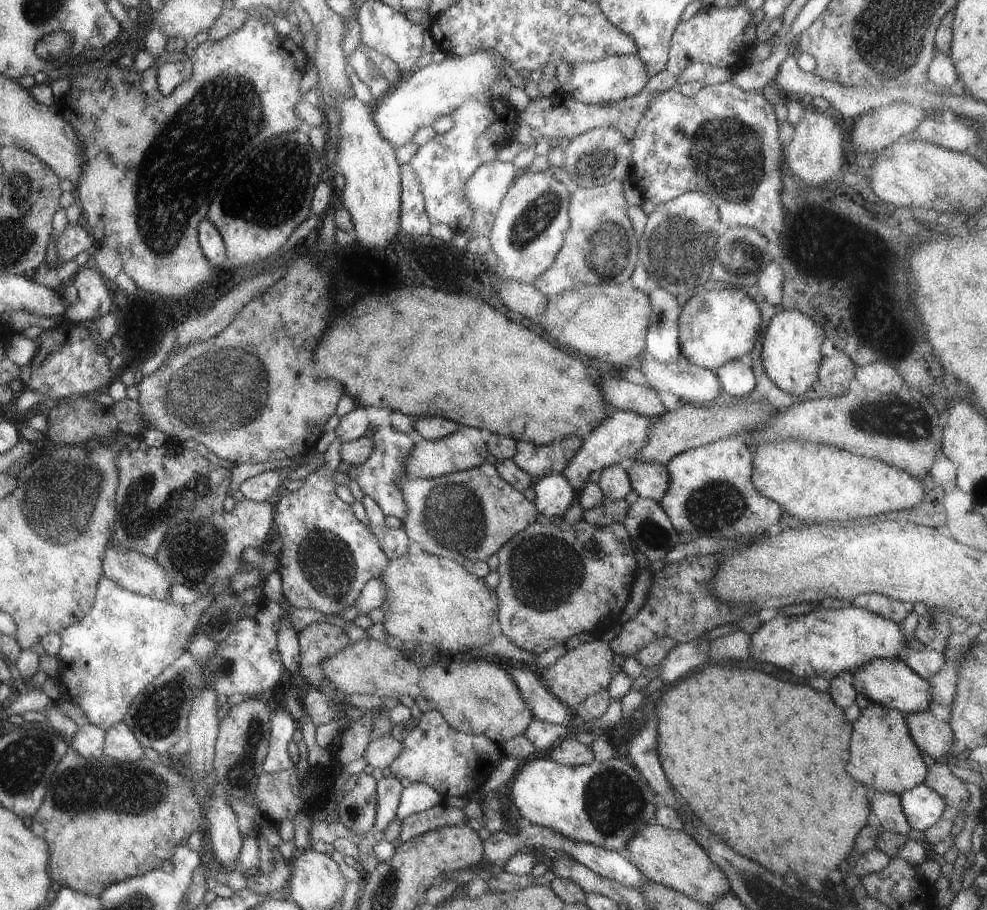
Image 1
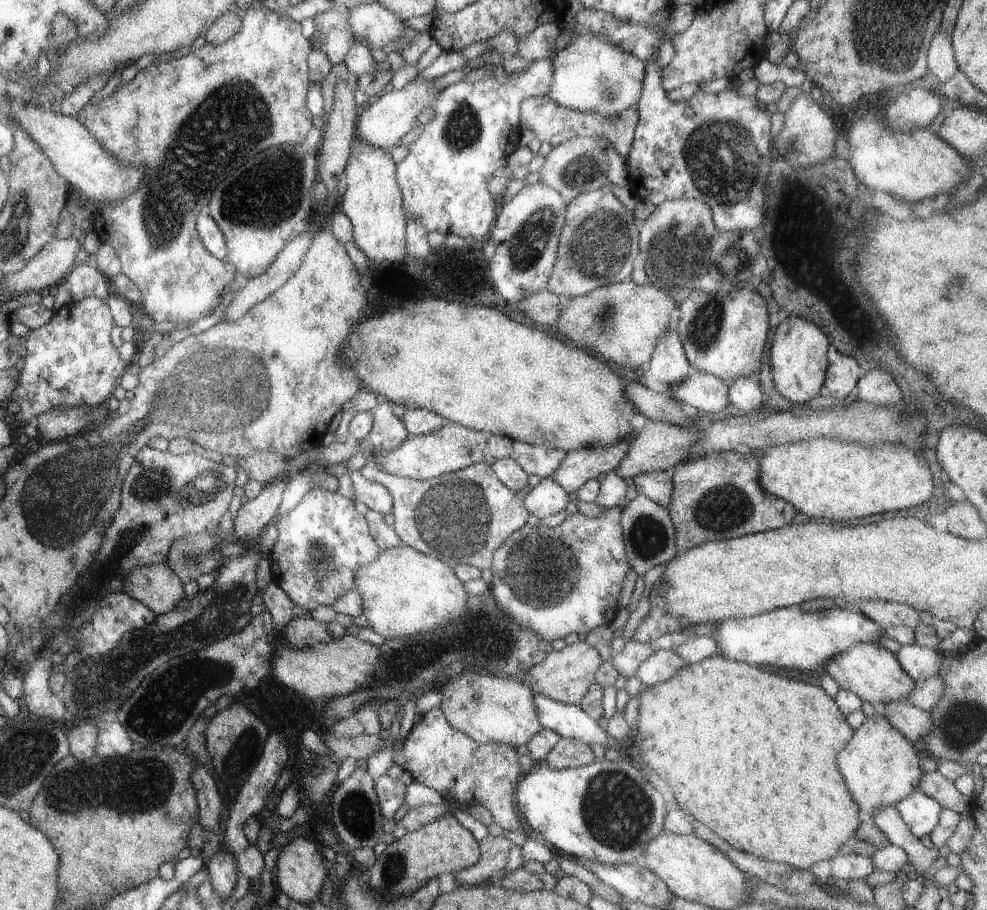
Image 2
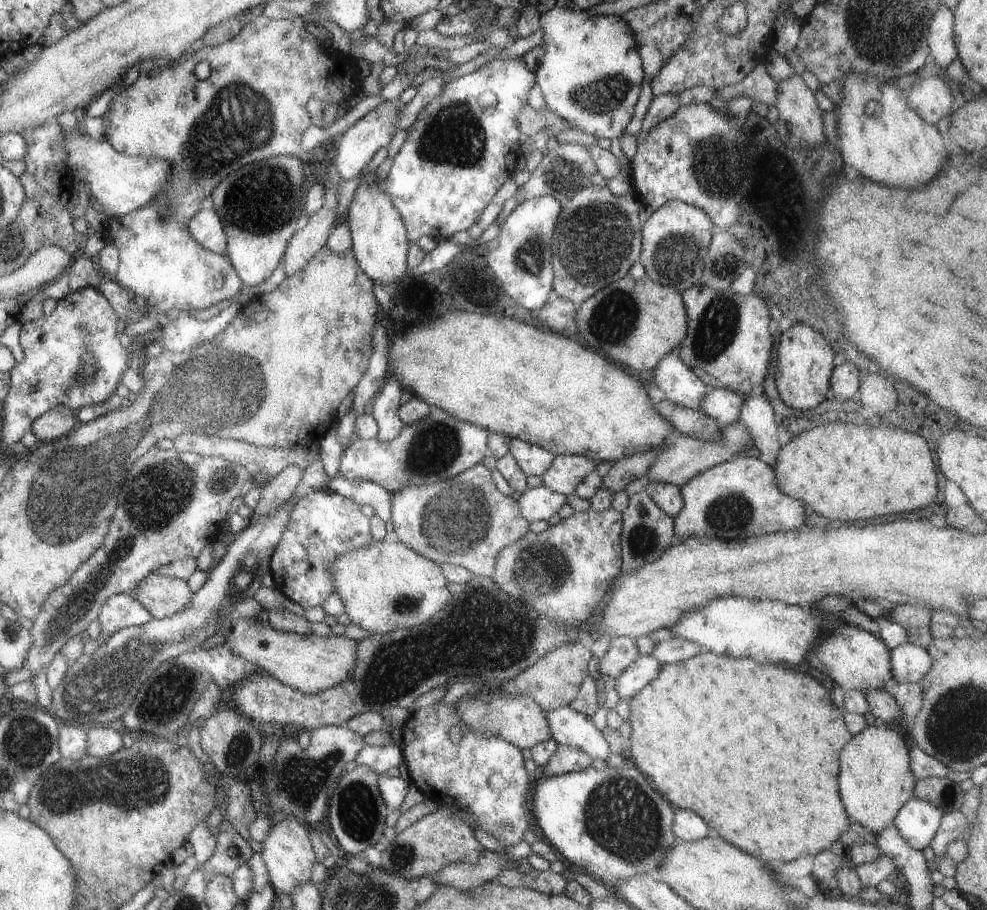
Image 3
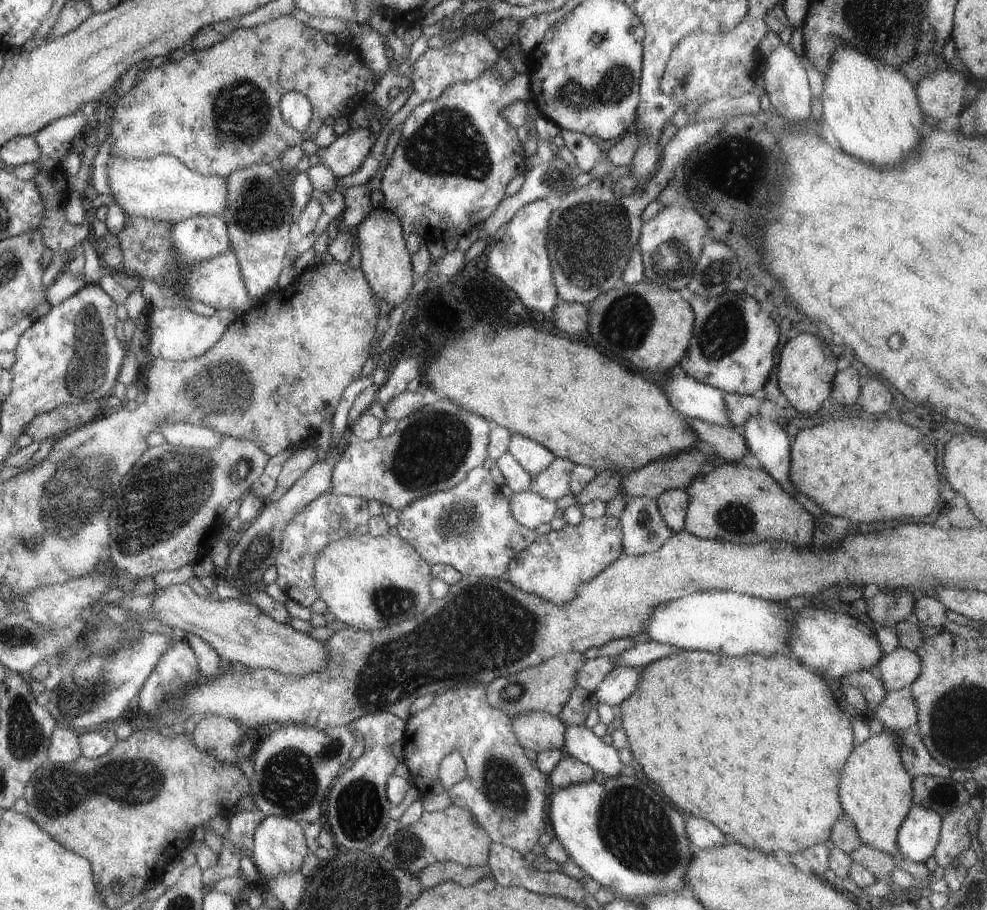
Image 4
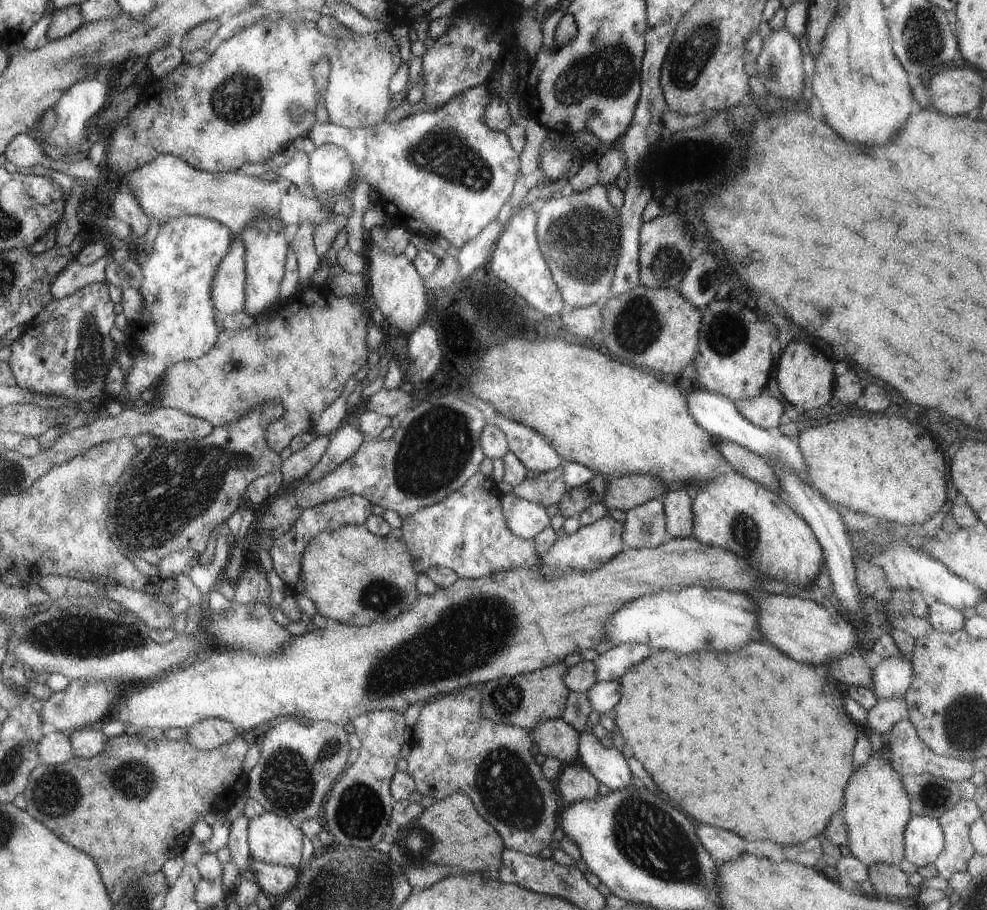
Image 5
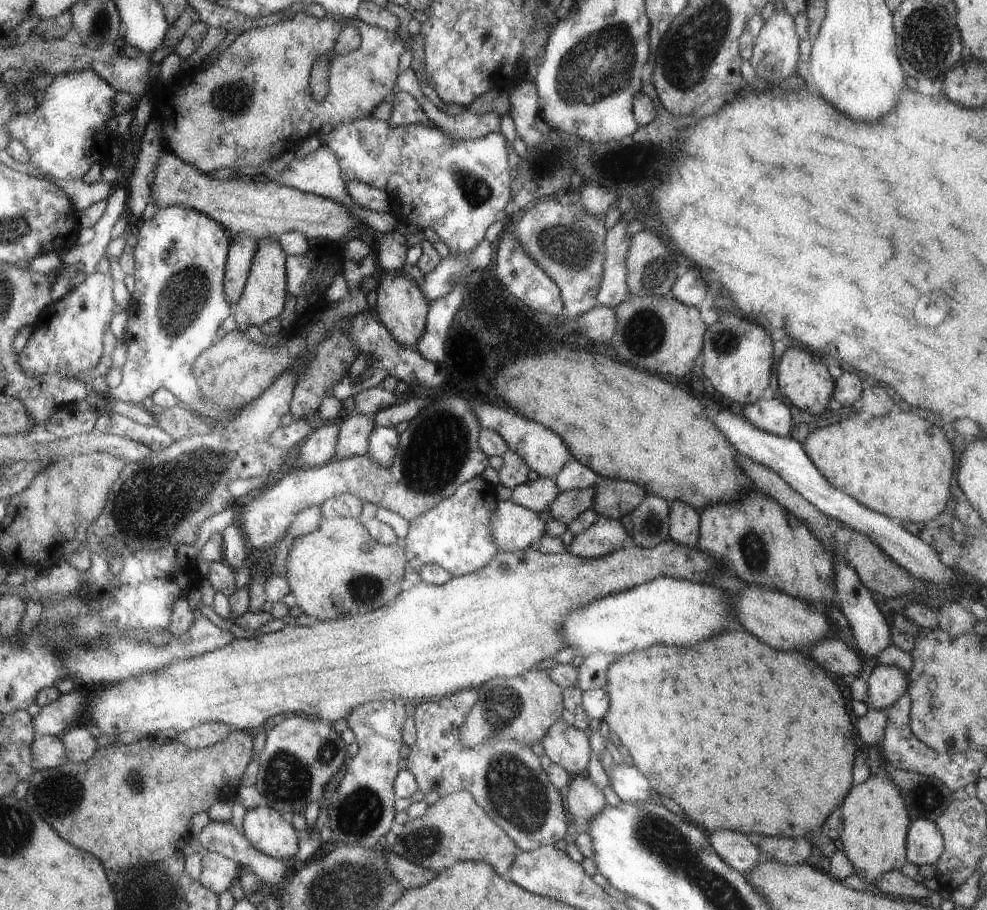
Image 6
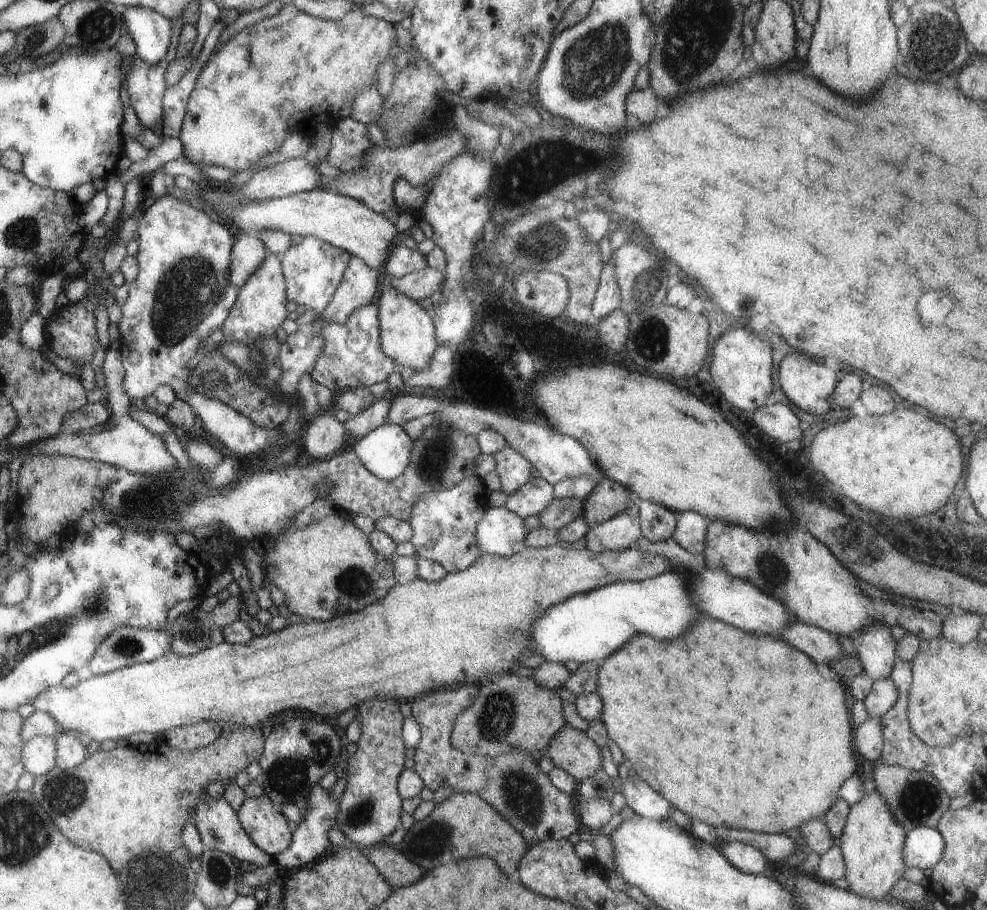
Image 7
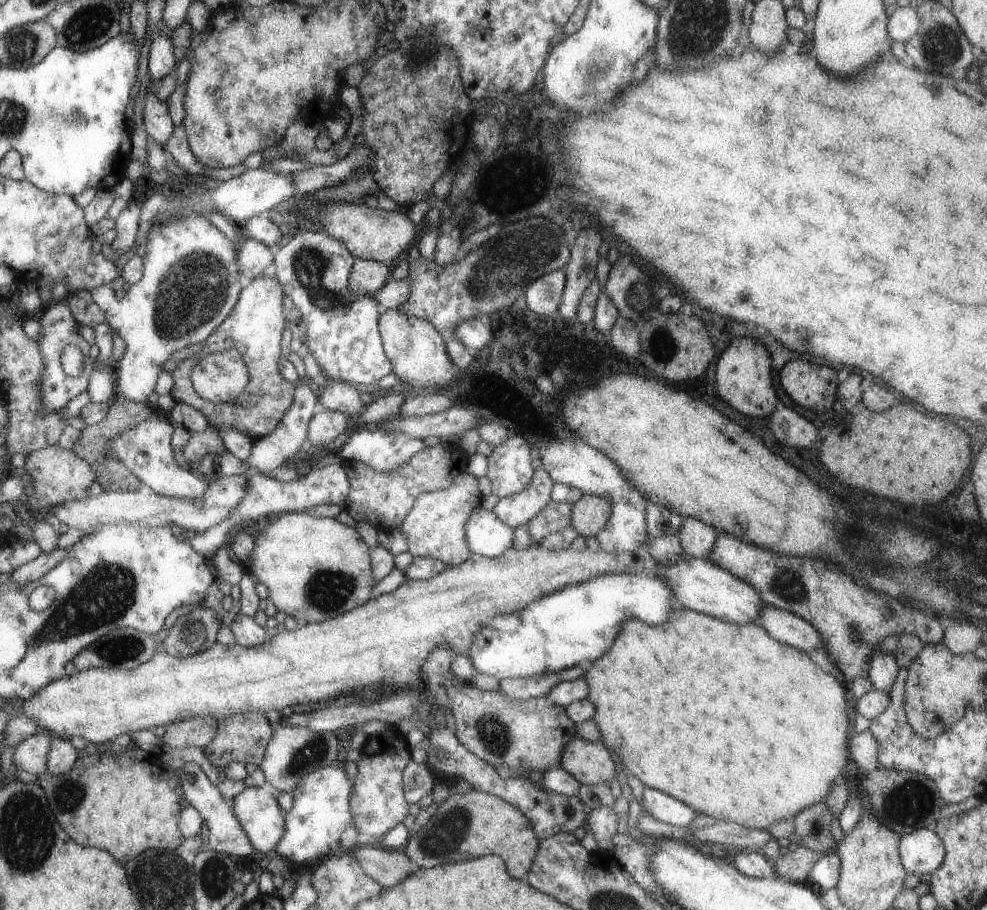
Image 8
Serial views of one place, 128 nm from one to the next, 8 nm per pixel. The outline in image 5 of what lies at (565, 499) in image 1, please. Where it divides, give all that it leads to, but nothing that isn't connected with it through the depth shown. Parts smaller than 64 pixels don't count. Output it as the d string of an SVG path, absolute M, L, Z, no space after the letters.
M512 491L501 496L500 507L505 526L515 536L525 540L532 539L549 525L550 518L545 511L546 507L516 497Z

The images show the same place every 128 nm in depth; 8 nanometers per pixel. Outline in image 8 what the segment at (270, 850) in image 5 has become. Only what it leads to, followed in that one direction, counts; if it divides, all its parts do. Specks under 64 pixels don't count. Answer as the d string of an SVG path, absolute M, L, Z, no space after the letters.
M245 787L230 801L235 818L259 856L273 849L283 836L284 813L276 799L261 787Z

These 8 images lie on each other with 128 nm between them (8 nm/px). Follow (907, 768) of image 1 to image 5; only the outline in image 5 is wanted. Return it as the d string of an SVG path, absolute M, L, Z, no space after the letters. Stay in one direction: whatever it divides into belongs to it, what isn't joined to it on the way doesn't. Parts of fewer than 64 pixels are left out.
M883 748L877 753L870 753L867 760L853 773L851 780L847 782L843 791L841 813L843 822L846 824L847 848L857 860L865 866L875 863L897 865L903 860L903 829L910 819L910 804L906 790L900 780L901 775L890 767L890 762L883 754Z

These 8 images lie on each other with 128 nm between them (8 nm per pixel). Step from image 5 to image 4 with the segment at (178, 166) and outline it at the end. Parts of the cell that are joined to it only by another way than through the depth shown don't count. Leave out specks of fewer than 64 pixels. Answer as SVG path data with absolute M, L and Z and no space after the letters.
M155 155L146 159L120 159L109 157L105 166L109 195L127 217L139 217L163 221L172 225L180 220L197 215L221 215L226 205L223 178L201 176L188 169L178 158L167 155Z

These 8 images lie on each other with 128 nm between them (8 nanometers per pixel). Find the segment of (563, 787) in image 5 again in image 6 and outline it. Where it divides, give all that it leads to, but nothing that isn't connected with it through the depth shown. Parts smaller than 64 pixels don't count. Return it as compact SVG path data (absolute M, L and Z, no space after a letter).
M585 774L571 776L562 793L565 813L572 822L589 822L606 805L601 789Z

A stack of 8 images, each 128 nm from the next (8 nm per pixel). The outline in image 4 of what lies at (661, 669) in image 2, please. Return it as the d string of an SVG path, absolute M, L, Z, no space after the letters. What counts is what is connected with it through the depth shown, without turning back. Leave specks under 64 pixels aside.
M615 667L593 691L595 701L609 706L621 704L637 688L641 671L639 667Z

